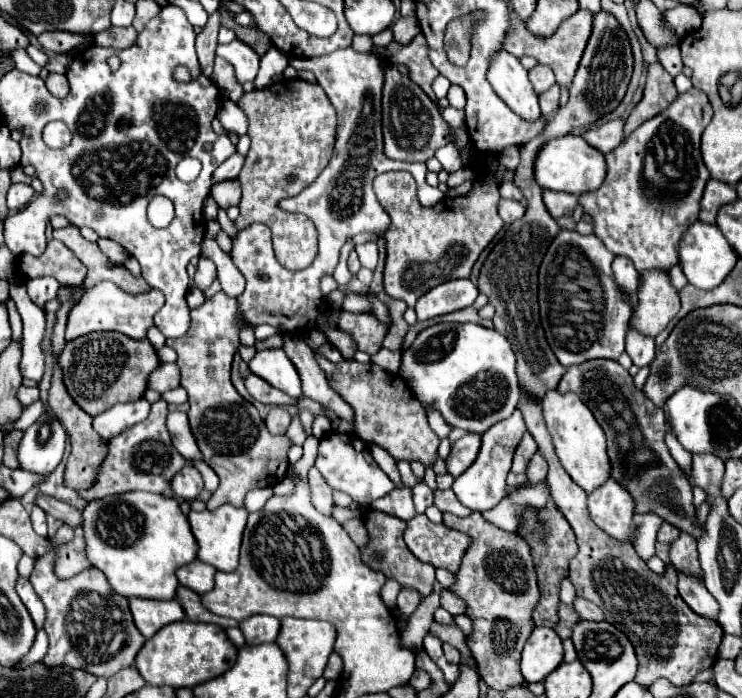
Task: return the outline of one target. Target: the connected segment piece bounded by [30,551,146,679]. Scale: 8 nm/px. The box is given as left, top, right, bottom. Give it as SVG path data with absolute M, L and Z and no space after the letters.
M48 551L36 559L30 581L46 605L46 633L48 633L48 653L42 663L46 667L68 665L72 669L84 669L96 677L112 677L116 671L134 665L138 651L144 645L144 635L134 625L132 613L128 609L128 599L118 595L106 575L98 569L84 571L84 577L60 579L54 573L56 553Z

